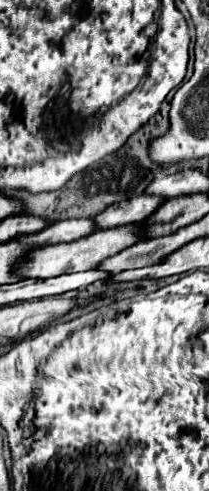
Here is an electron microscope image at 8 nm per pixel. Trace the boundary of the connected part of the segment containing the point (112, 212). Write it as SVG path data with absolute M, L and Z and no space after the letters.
M139 195L121 203L115 203L113 207L107 207L101 215L95 217L95 223L99 229L111 229L119 225L131 225L145 221L157 207L163 203L163 199L157 199L155 195Z

